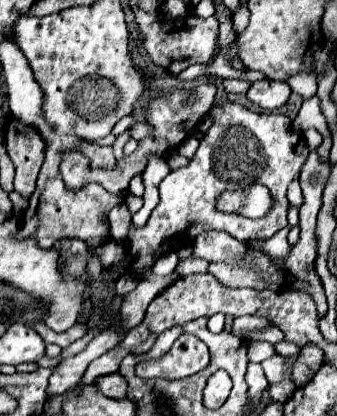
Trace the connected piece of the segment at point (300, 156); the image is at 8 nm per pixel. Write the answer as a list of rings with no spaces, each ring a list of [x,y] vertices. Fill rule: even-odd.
[[[238,103],[218,105],[218,107],[210,109],[210,117],[212,117],[212,127],[200,139],[200,147],[198,147],[196,155],[190,159],[190,163],[186,167],[180,167],[180,169],[172,171],[160,183],[160,203],[150,213],[146,225],[144,227],[130,225],[130,231],[128,231],[128,237],[126,237],[126,243],[124,243],[126,255],[120,263],[112,265],[112,271],[116,273],[114,279],[124,277],[124,275],[138,277],[146,267],[152,269],[160,255],[164,255],[168,251],[174,251],[178,245],[188,245],[186,241],[192,241],[194,237],[198,237],[204,231],[226,231],[228,235],[232,235],[238,241],[248,241],[248,239],[254,239],[254,237],[268,239],[276,231],[280,231],[282,227],[288,225],[286,213],[288,213],[290,203],[286,199],[286,189],[288,189],[288,183],[292,181],[292,177],[298,177],[300,167],[304,165],[304,161],[308,159],[308,153],[310,153],[304,137],[298,135],[296,131],[292,131],[292,121],[286,115],[254,113],[254,111],[250,111],[250,109],[246,109],[244,105],[238,105]],[[252,183],[262,183],[272,193],[274,203],[272,203],[270,213],[266,213],[262,219],[246,219],[246,217],[216,211],[216,199],[222,191],[248,187]]]

